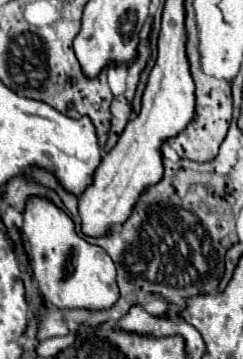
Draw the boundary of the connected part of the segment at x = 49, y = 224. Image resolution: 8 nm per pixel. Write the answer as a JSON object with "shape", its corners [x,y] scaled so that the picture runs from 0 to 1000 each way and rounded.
{"shape":[[[128,549],[111,560],[95,593],[95,649],[128,677],[119,727],[136,744],[136,766],[160,788],[160,811],[185,838],[226,855],[432,855],[449,861],[481,838],[481,788],[473,788],[473,744],[449,710],[416,699],[416,688],[366,682],[342,655],[309,649],[309,627],[292,604],[235,582],[193,554]]]}

